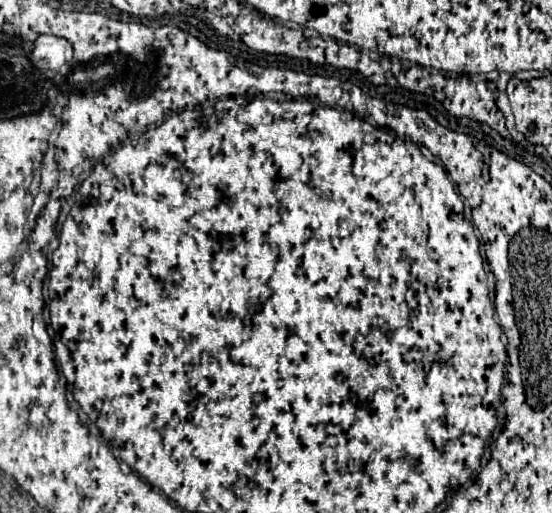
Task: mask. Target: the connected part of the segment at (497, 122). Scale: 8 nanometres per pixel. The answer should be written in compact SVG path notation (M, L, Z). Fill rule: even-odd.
M468 77L464 79L442 79L440 89L444 89L444 97L448 99L446 109L458 118L484 121L492 129L496 129L502 137L510 137L510 131L506 127L506 117L494 103L494 89L486 81L472 81ZM452 85L452 87L448 87Z

